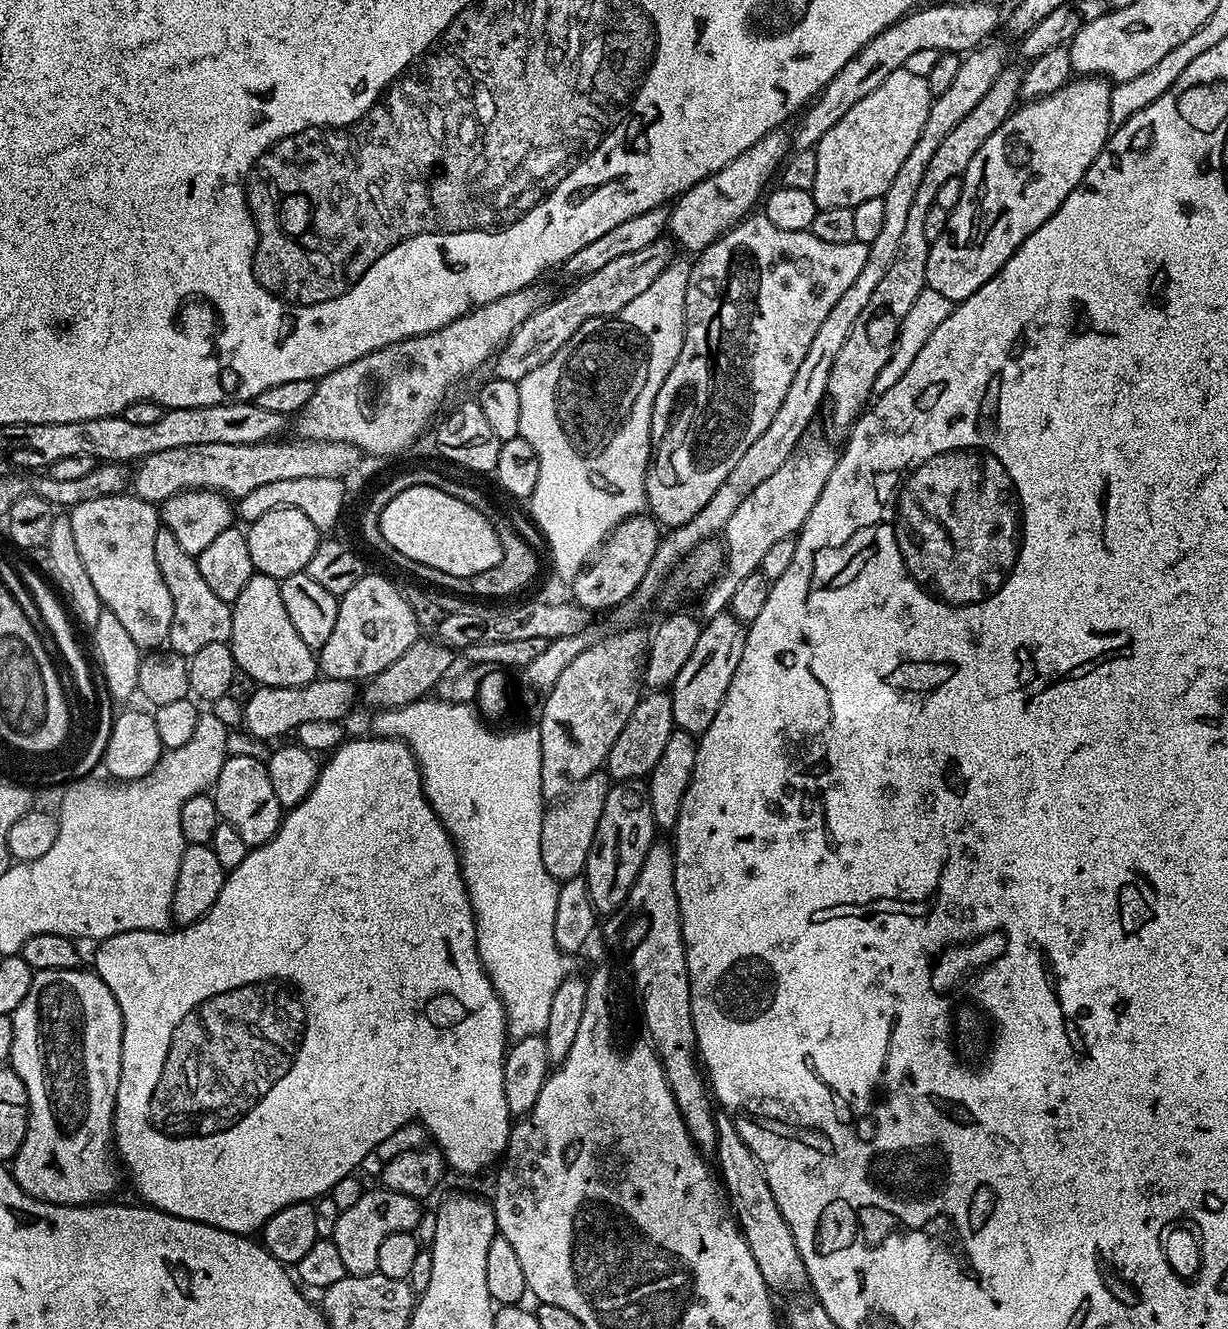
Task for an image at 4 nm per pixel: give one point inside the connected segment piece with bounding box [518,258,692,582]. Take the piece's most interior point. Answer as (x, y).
(587, 410)

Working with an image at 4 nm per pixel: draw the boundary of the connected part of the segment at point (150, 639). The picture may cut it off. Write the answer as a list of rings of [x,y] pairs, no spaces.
[[[134,494],[90,498],[90,502],[71,508],[70,526],[74,526],[82,566],[98,590],[101,605],[122,622],[141,650],[159,649],[168,639],[170,622],[174,622],[174,602],[154,559],[154,534],[162,526],[157,505]]]

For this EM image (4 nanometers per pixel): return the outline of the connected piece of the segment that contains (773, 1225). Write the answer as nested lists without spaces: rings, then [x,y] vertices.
[[[726,1114],[716,1117],[714,1155],[720,1163],[718,1176],[730,1201],[734,1219],[740,1233],[744,1235],[746,1246],[750,1246],[750,1254],[754,1254],[754,1262],[758,1262],[758,1270],[762,1270],[762,1278],[767,1282],[769,1289],[792,1292],[788,1294],[803,1293],[809,1287],[808,1275],[802,1262],[802,1254],[798,1254],[794,1234],[790,1234],[790,1226],[786,1218],[782,1218],[778,1202],[774,1202],[774,1190],[770,1190],[770,1182],[766,1182],[766,1174],[758,1158],[750,1150],[750,1146],[742,1142],[734,1122]]]

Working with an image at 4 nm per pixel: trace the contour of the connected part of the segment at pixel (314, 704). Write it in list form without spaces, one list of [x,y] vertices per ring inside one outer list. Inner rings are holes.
[[[317,678],[302,686],[260,686],[249,700],[243,701],[244,728],[256,740],[272,740],[287,732],[295,733],[302,722],[343,721],[355,700],[358,700],[358,688],[350,680]]]

